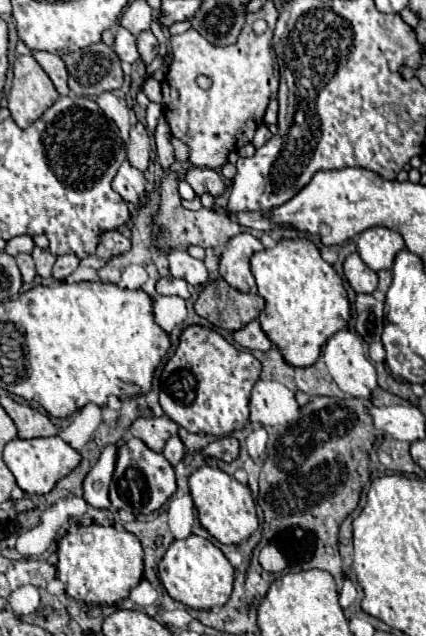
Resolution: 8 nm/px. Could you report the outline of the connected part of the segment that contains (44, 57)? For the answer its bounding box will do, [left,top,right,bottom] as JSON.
[34,51,68,95]

